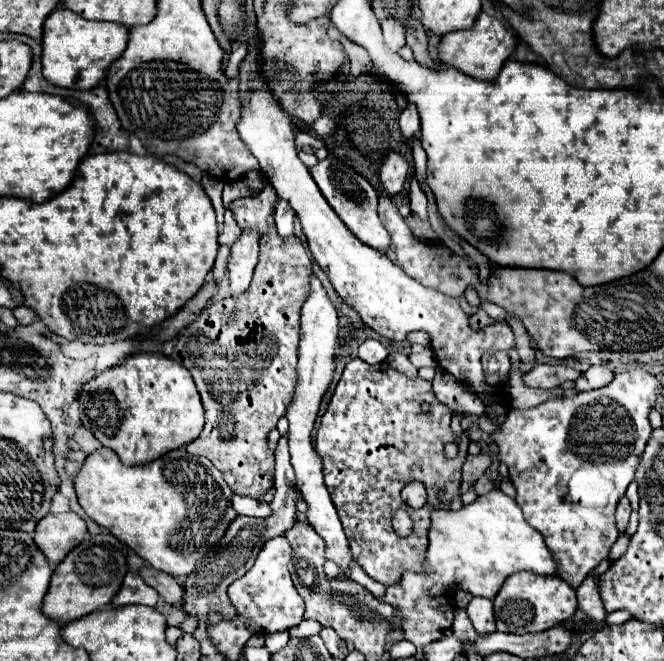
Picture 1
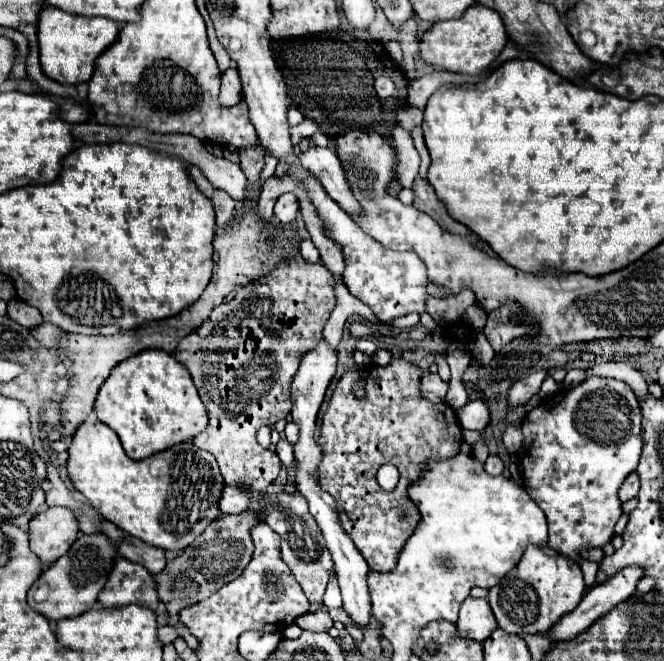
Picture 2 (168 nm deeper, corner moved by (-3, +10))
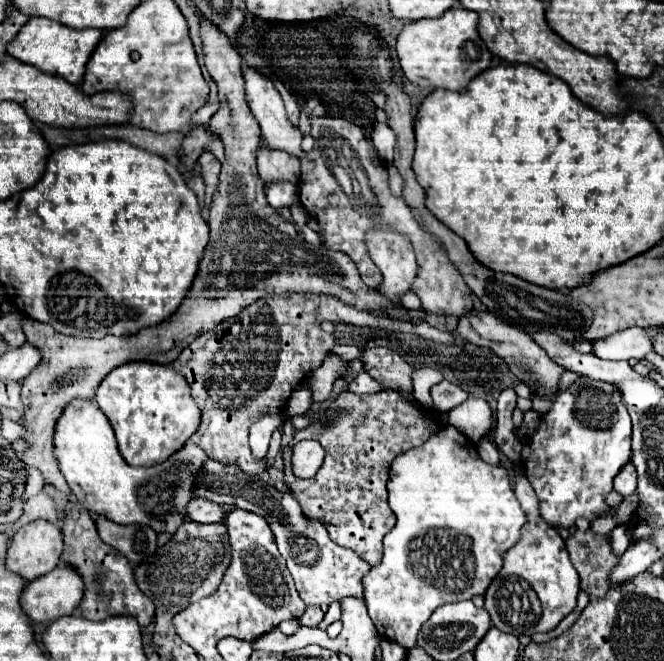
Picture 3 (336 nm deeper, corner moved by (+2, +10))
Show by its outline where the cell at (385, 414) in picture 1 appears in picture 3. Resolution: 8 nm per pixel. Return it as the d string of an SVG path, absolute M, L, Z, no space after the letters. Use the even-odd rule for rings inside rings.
M388 388L368 396L340 394L326 410L326 418L330 420L328 424L312 424L296 430L282 454L284 482L298 502L302 502L306 516L318 518L338 546L346 546L370 566L378 566L382 562L382 538L396 524L386 492L390 464L398 454L422 446L432 434L440 432L442 420ZM300 440L318 440L326 450L322 468L308 480L292 472L292 446Z

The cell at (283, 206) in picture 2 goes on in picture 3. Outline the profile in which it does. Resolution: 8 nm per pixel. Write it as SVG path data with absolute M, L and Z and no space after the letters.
M278 182L274 186L266 186L266 196L268 202L274 210L282 210L282 208L290 208L296 200L296 192L298 188L294 184L286 184L286 182Z

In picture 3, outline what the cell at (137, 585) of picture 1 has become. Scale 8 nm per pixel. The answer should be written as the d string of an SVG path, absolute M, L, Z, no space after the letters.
M78 502L66 504L62 534L64 534L62 560L70 562L86 582L84 598L78 608L82 616L88 620L104 620L108 616L126 614L134 616L140 626L148 626L154 618L154 602L138 588L132 564L122 554L118 554L118 550L100 540L96 524L90 518L90 512L82 504Z

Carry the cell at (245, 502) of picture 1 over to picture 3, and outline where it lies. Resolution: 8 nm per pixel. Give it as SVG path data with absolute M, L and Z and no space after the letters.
M194 498L188 506L190 520L202 522L202 524L212 524L212 522L222 522L226 518L226 508L216 502L206 502L206 498Z

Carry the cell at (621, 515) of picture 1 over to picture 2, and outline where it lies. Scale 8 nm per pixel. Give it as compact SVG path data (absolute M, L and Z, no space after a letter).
M631 472L631 474L625 478L623 486L619 488L619 500L621 500L621 502L627 502L627 500L635 498L637 492L639 492L639 476L637 476L637 472Z

